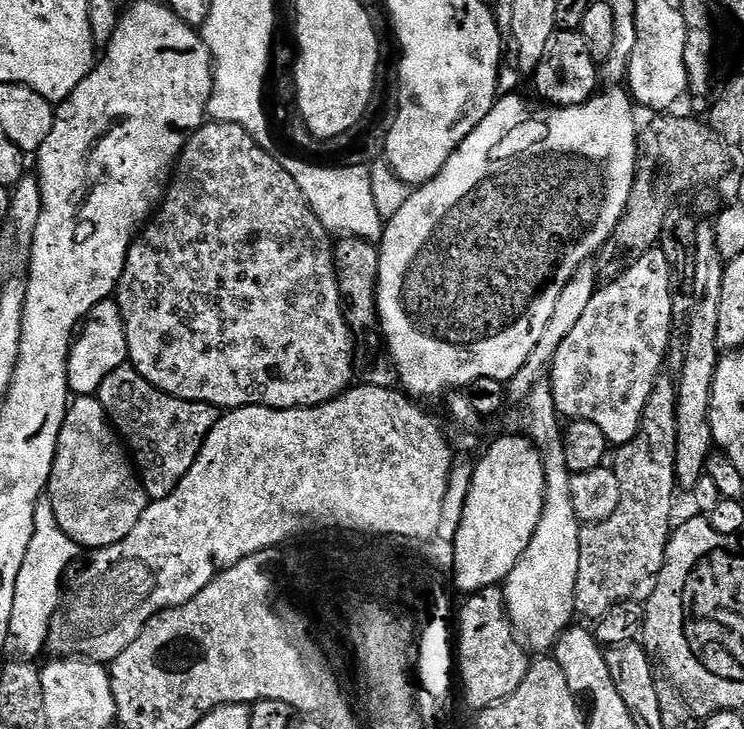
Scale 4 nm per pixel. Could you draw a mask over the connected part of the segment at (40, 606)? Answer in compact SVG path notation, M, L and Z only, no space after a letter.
M47 494L40 496L35 506L34 524L34 536L30 540L22 569L18 572L14 609L11 611L8 627L13 647L16 646L19 651L17 653L24 658L36 658L36 655L45 651L52 619L62 606L62 578L68 566L80 554L79 545L58 526L53 500Z

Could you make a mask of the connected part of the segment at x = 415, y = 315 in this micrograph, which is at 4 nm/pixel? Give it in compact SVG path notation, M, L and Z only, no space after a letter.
M623 87L609 88L612 88L609 92L601 91L584 104L569 108L557 108L547 102L527 104L520 96L501 95L490 114L486 114L486 118L463 140L458 150L450 154L440 173L419 185L409 195L406 206L402 206L402 210L398 210L398 214L385 223L384 235L378 244L380 277L376 287L376 314L379 331L384 331L384 340L388 343L387 355L395 364L399 383L407 395L413 398L440 398L453 390L467 389L468 385L482 378L511 382L530 358L534 346L538 346L538 338L542 338L542 330L546 330L546 322L550 322L554 306L558 306L558 294L562 294L580 265L589 263L615 234L615 228L622 222L630 202L640 145L637 109L632 96Z

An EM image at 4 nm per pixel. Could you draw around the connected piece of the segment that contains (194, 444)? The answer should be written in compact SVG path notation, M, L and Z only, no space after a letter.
M126 363L102 382L98 393L100 405L109 421L122 437L149 501L171 494L194 466L204 439L214 430L222 415L221 409L197 400L183 400L158 390L138 370Z

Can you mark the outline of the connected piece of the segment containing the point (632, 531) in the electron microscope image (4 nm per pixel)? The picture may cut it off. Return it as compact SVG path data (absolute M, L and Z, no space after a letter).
M661 375L656 381L656 391L648 401L648 410L644 413L644 425L629 444L619 445L614 452L616 464L614 471L622 486L622 498L618 510L610 514L600 524L590 524L580 530L580 557L578 558L578 582L574 590L576 611L582 617L598 622L614 606L622 602L647 602L654 594L654 586L660 577L660 571L666 558L668 538L672 534L672 495L678 492L676 483L676 384L668 377Z

